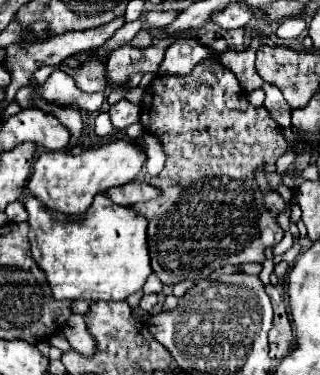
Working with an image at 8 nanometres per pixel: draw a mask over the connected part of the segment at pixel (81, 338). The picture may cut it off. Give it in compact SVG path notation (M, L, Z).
M73 314L67 324L63 326L63 334L69 340L71 348L75 348L77 352L81 352L83 356L91 356L95 350L95 342L91 338L91 334L87 332L87 326L83 322L83 316Z

